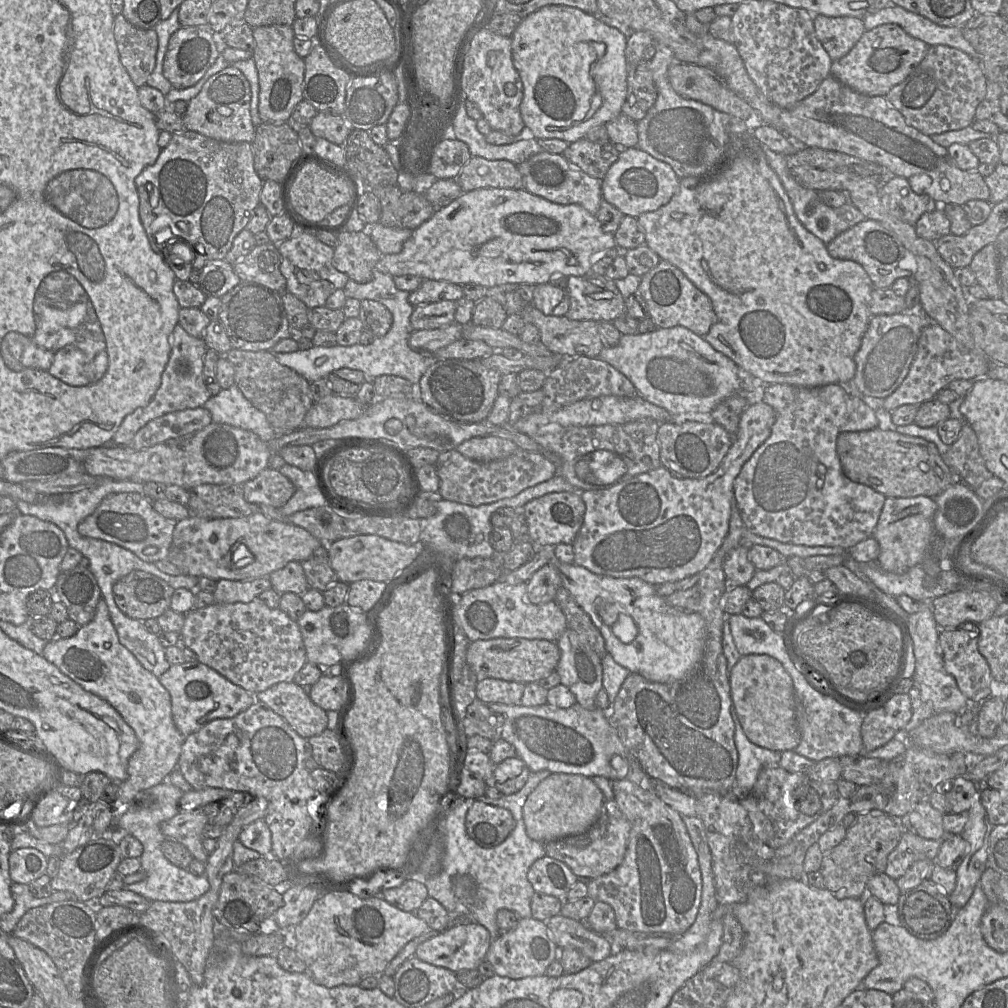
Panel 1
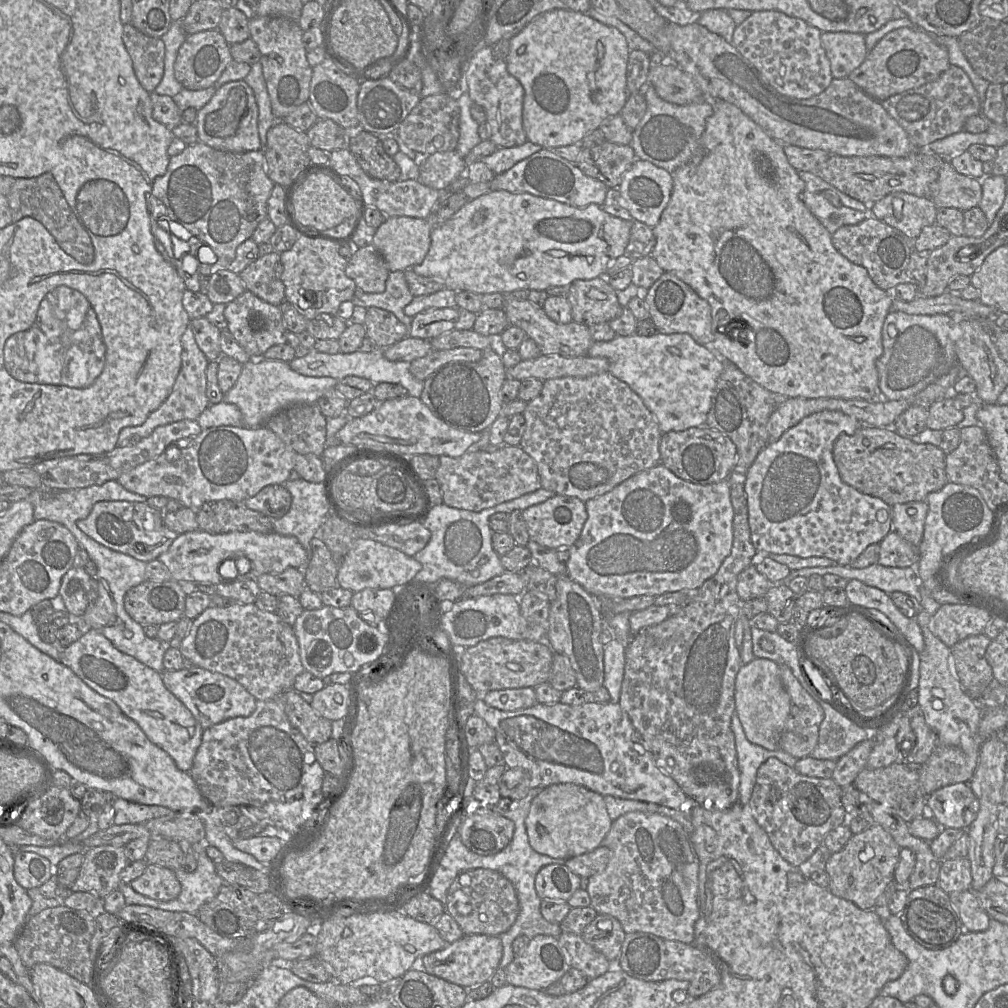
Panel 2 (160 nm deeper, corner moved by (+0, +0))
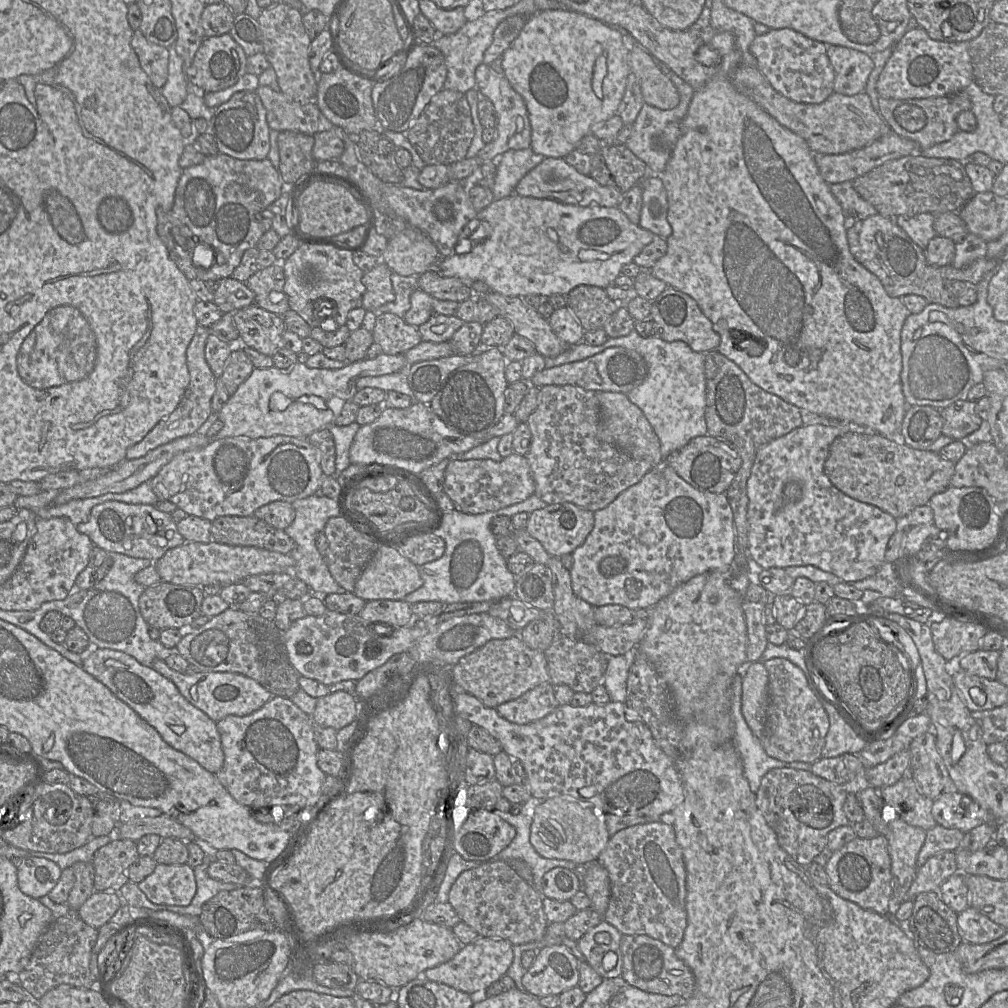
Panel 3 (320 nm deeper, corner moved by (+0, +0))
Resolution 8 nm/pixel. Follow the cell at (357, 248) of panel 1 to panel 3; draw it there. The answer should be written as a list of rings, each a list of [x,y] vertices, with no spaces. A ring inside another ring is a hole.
[[[380,260],[372,270],[364,273],[362,282],[365,286],[365,293],[362,307],[366,311],[374,311],[395,299],[391,272],[390,268]]]

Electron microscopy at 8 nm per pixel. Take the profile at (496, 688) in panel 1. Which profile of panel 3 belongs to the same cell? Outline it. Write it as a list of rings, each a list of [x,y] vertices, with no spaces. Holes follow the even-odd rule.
[[[545,682],[514,700],[496,707],[506,720],[516,724],[528,724],[553,712],[560,706],[554,696],[553,684]]]

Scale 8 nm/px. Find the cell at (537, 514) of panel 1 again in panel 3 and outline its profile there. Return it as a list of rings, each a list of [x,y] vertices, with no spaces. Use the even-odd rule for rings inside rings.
[[[563,502],[548,504],[546,507],[529,513],[526,532],[536,539],[545,551],[559,558],[572,552],[582,545],[594,526],[594,514],[592,511],[579,507],[573,503]]]

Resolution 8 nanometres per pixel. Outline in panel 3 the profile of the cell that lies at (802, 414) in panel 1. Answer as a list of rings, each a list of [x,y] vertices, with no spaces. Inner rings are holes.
[[[806,424],[793,429],[784,436],[772,440],[758,450],[747,482],[749,556],[752,564],[757,569],[774,567],[785,569],[789,566],[812,565],[834,574],[845,582],[855,582],[876,575],[884,565],[888,541],[895,531],[900,528],[900,521],[876,506],[848,497],[831,483],[824,471],[824,464],[828,457],[830,446],[842,433],[842,429],[836,426]]]

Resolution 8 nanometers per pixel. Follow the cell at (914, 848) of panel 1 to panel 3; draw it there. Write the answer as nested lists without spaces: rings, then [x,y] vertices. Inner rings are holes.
[[[936,824],[933,828],[926,831],[925,842],[917,856],[918,868],[939,852],[955,852],[958,850],[963,837],[964,833],[958,829],[948,829]]]

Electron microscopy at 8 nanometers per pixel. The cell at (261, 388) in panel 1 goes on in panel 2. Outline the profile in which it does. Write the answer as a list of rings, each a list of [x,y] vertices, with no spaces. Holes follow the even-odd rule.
[[[317,403],[298,404],[283,409],[273,415],[265,424],[287,446],[297,454],[314,454],[321,458],[326,447],[327,418]]]

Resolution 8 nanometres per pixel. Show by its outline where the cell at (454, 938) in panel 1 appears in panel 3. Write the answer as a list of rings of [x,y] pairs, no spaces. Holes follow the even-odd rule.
[[[479,937],[474,942],[463,946],[452,959],[427,969],[423,975],[430,981],[448,985],[470,995],[486,990],[492,983],[500,981],[511,966],[513,957],[513,945],[507,940]]]

